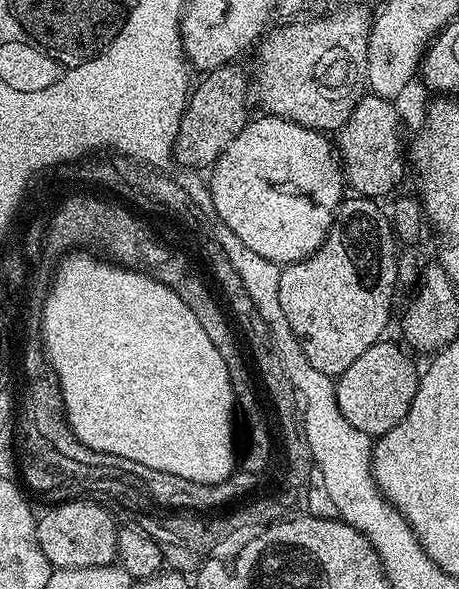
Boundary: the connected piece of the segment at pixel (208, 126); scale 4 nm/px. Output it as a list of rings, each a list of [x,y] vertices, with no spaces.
[[[227,64],[218,67],[217,70],[206,72],[199,82],[192,88],[191,94],[188,96],[187,107],[183,111],[179,133],[177,135],[177,155],[182,160],[190,164],[204,164],[210,160],[217,160],[221,157],[221,153],[229,145],[229,141],[233,141],[233,137],[237,137],[237,133],[241,133],[244,125],[249,121],[247,115],[247,97],[251,94],[249,81],[247,85],[246,72],[244,73],[236,64]]]

